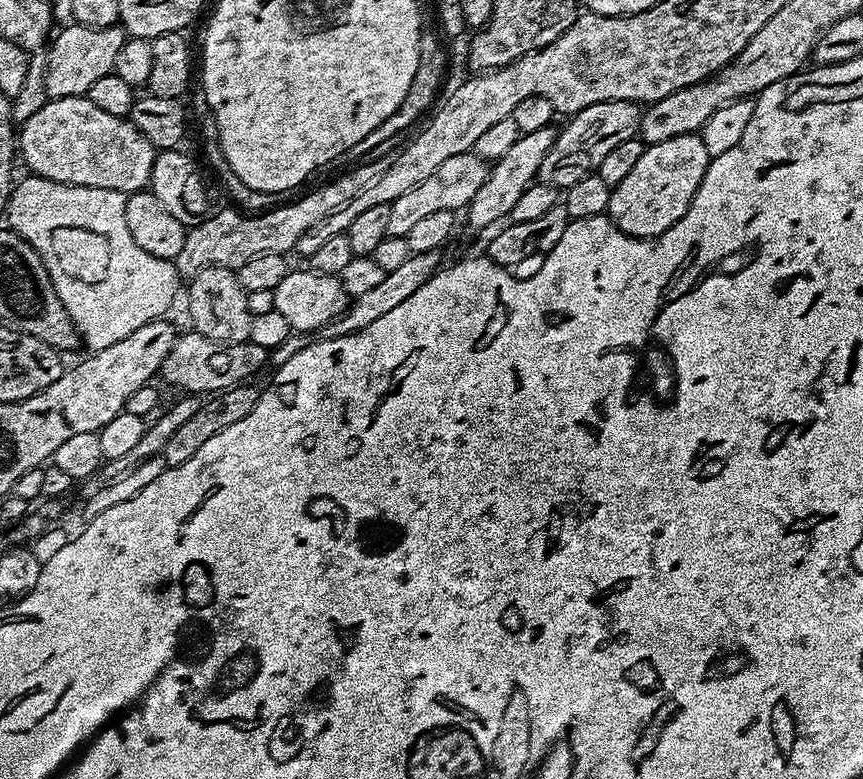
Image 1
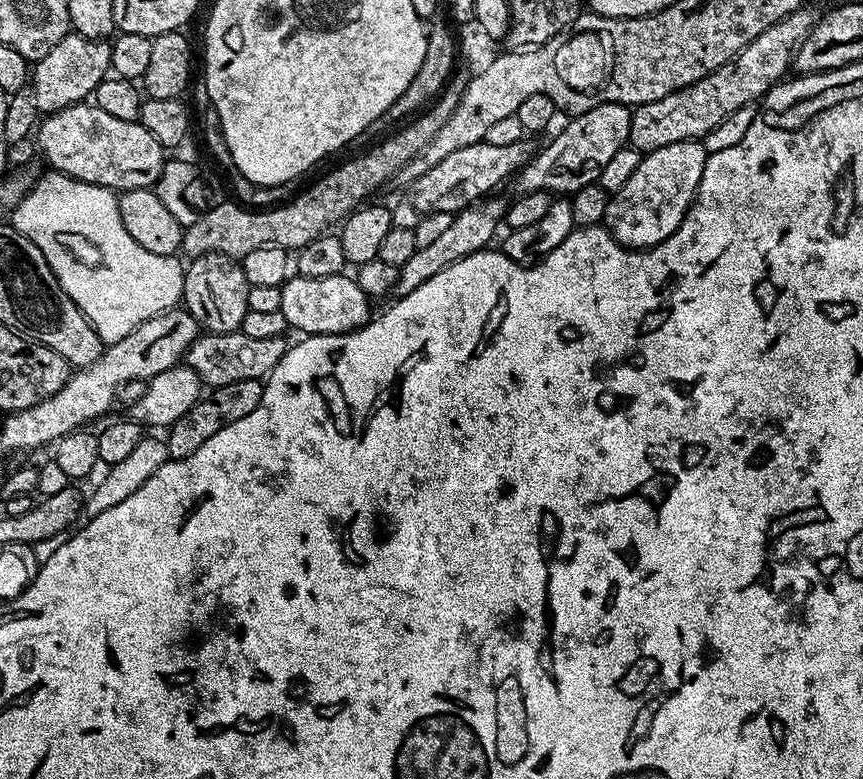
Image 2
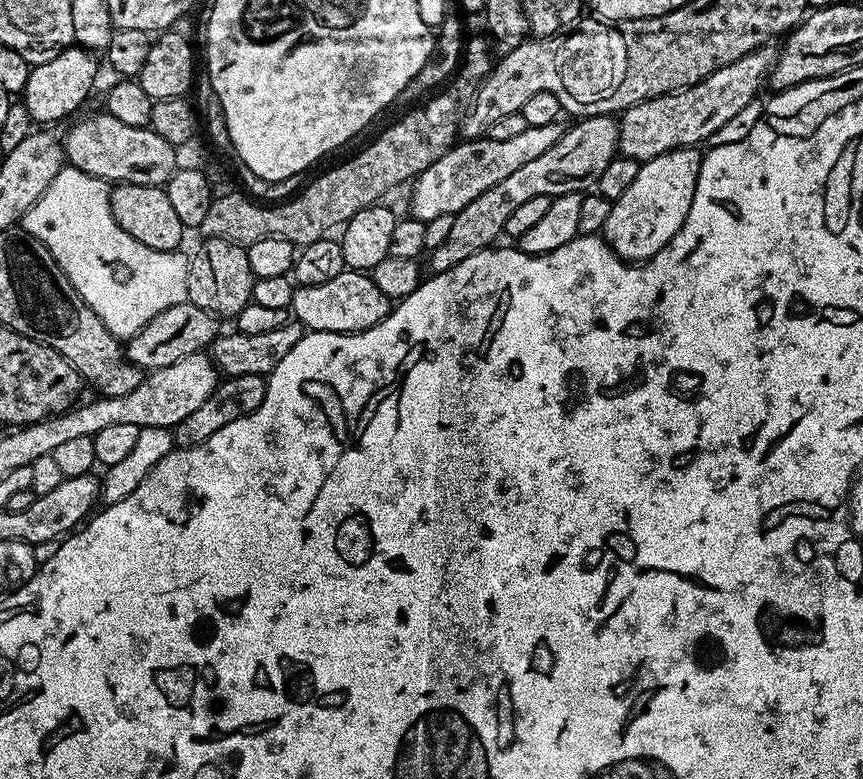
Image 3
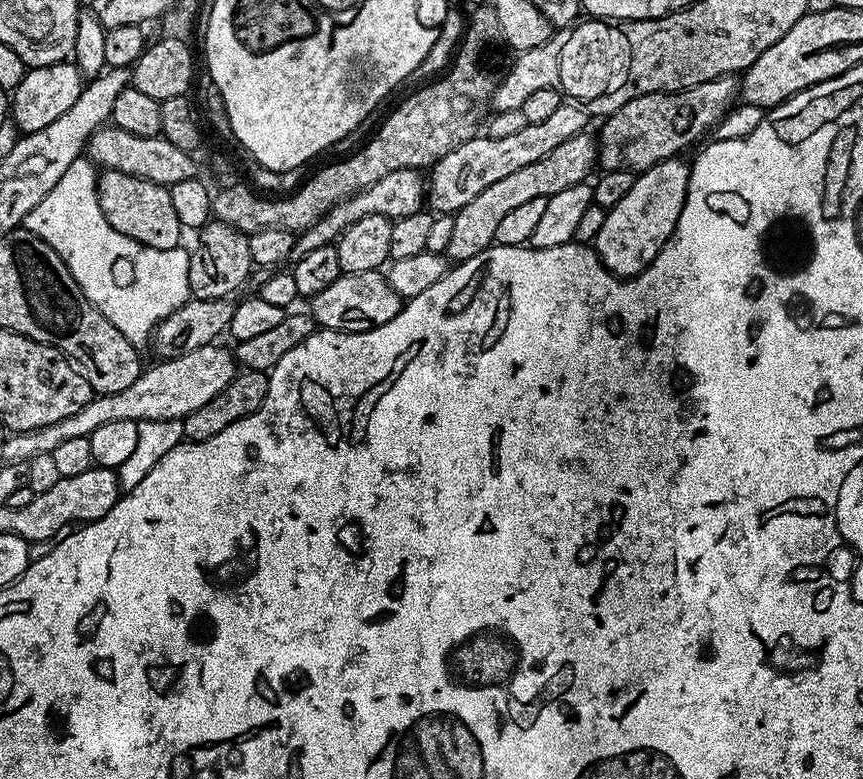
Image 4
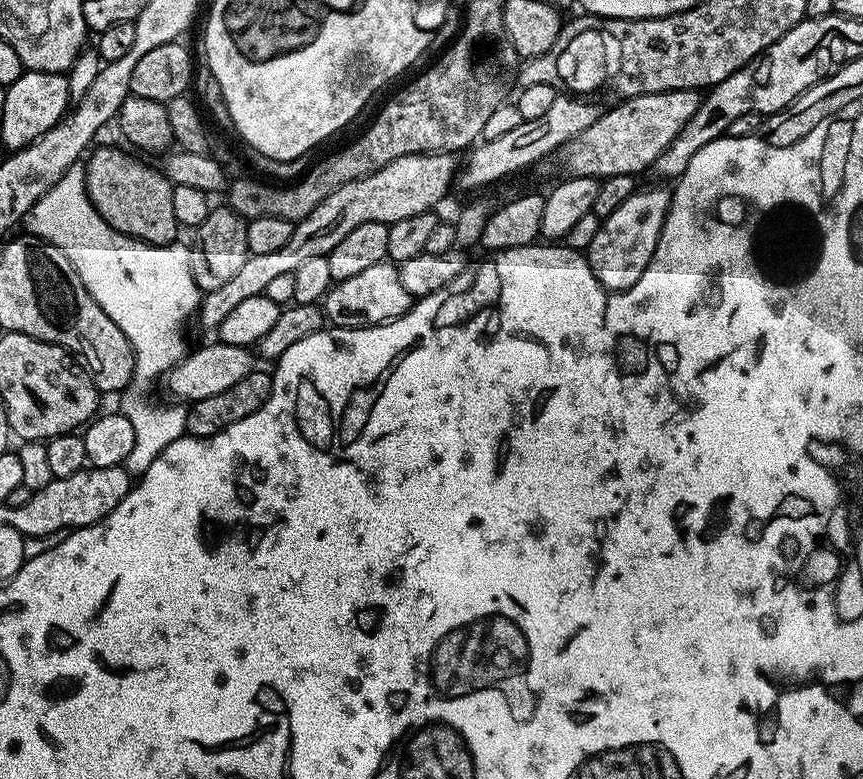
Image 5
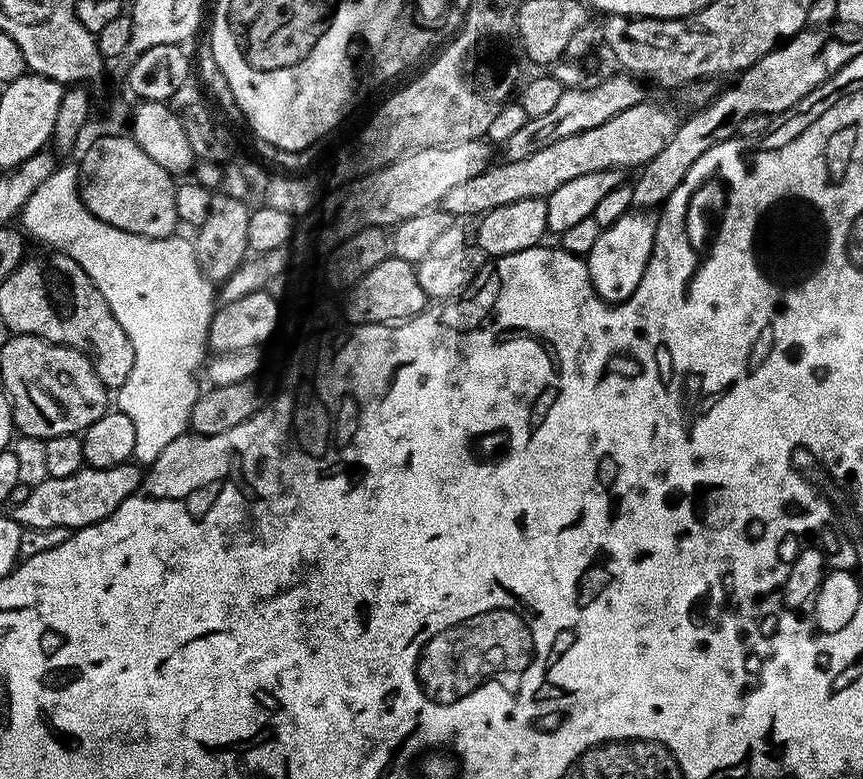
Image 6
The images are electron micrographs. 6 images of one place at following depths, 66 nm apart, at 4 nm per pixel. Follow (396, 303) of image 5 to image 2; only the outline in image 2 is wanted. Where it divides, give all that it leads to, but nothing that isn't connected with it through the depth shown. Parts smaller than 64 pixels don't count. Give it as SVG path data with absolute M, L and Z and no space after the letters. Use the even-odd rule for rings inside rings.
M348 274L330 278L306 278L293 275L280 288L282 306L279 312L286 318L288 328L297 328L300 334L309 336L338 336L341 332L355 332L363 328L370 319L368 304L370 297L358 286L355 278Z

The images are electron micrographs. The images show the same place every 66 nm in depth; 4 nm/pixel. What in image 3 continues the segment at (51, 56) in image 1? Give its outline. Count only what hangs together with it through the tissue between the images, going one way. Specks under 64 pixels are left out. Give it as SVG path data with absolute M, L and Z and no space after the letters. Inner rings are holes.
M73 46L50 58L50 62L35 65L22 93L22 103L30 118L37 125L52 126L55 120L78 111L96 84L96 60L88 49Z

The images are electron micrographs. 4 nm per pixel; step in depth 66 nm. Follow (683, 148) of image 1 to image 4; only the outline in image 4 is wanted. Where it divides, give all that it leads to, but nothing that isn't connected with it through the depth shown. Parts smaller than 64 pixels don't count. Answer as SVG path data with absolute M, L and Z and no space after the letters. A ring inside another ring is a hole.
M680 158L663 160L639 173L633 188L615 206L607 209L606 222L602 222L602 230L598 230L594 247L596 253L600 255L600 260L615 276L631 278L640 272L645 272L650 266L650 262L654 262L654 258L660 253L661 246L670 238L670 234L678 222L678 214L682 214L682 206L686 202L688 193L690 168L687 163L683 164L682 161L683 159Z

